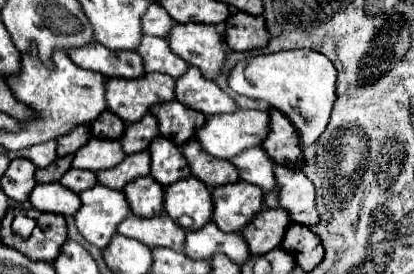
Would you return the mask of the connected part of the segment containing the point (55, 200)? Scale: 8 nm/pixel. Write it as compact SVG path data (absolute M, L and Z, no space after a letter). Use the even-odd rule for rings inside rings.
M36 184L30 194L30 202L40 212L52 212L62 216L74 216L80 208L78 194L72 194L62 184Z

